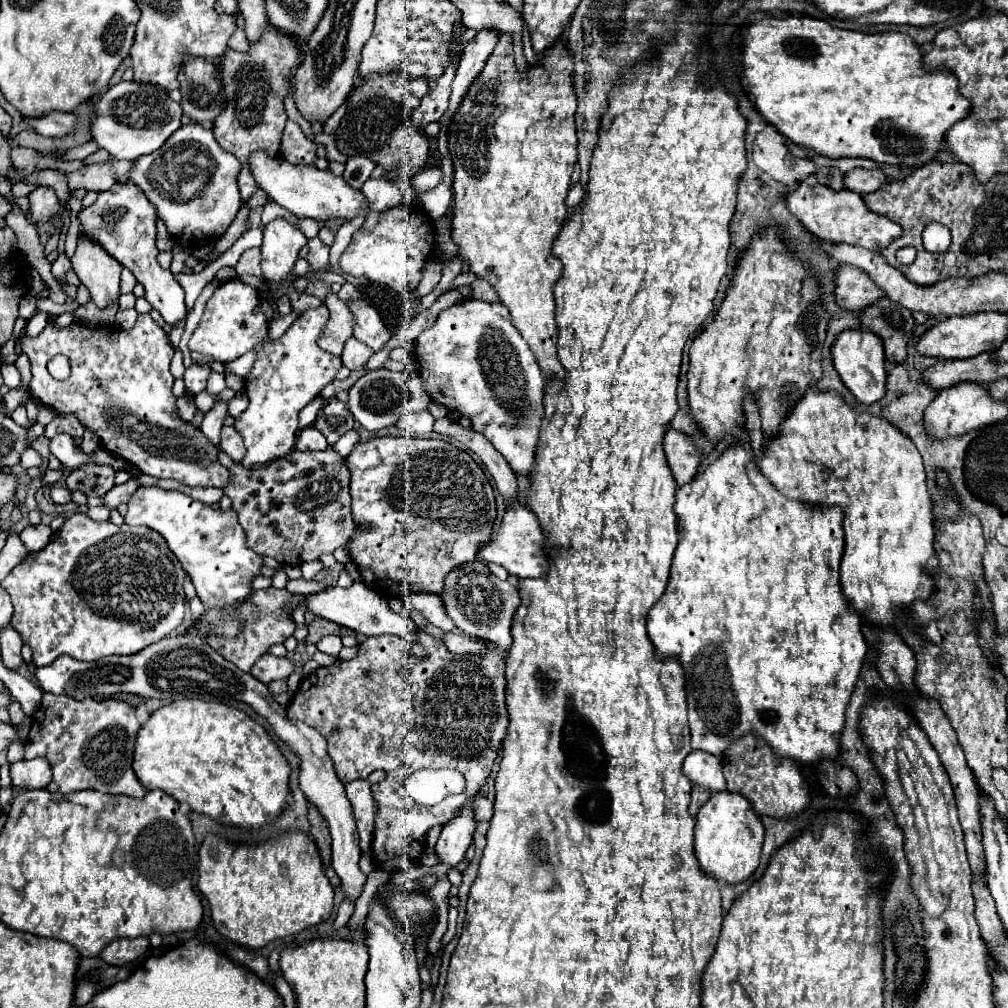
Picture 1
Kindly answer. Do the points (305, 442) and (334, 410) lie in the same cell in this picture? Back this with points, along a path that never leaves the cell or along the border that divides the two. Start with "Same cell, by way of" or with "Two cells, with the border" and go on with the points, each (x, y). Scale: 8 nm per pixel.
Two cells, with the border (313, 425), (319, 431), (321, 431), (321, 433), (323, 433), (323, 435), (327, 438), (327, 441), (329, 442), (330, 446)

